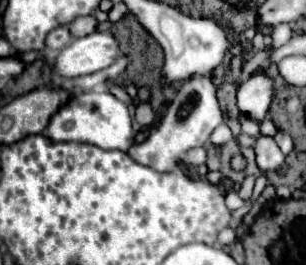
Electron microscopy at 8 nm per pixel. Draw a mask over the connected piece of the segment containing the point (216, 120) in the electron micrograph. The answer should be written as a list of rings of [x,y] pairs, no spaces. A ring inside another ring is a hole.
[[[195,75],[187,79],[181,89],[177,91],[175,99],[167,107],[165,117],[161,119],[161,125],[151,131],[151,135],[143,141],[133,145],[127,153],[141,165],[147,165],[155,171],[173,171],[177,169],[177,161],[191,149],[191,147],[201,147],[209,141],[213,129],[221,125],[223,113],[219,109],[217,97],[215,97],[215,85],[209,75]]]

